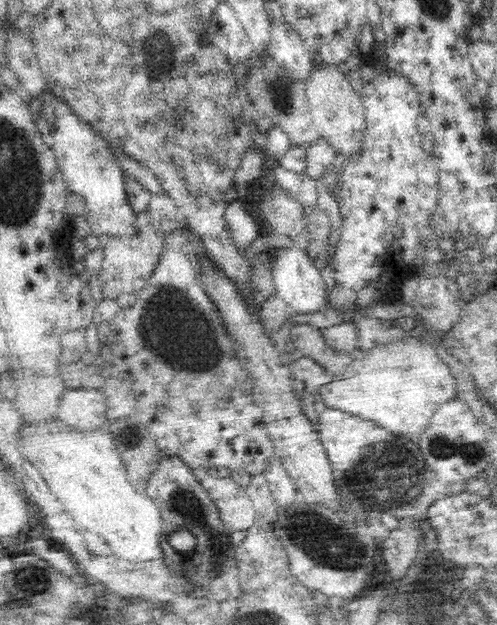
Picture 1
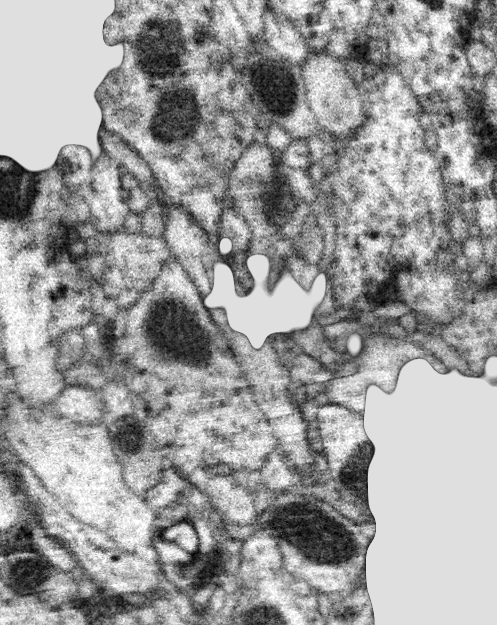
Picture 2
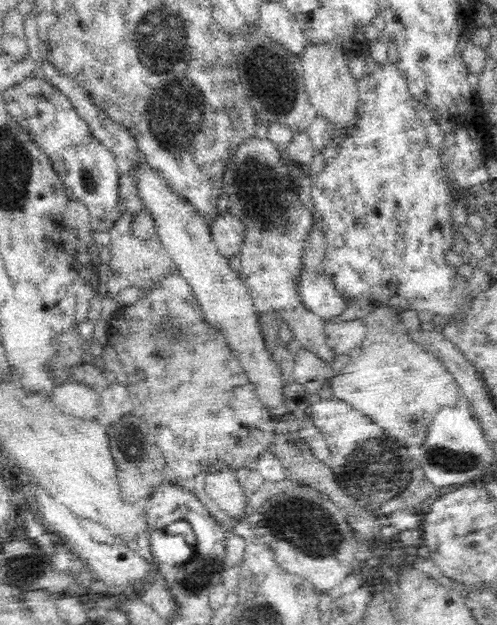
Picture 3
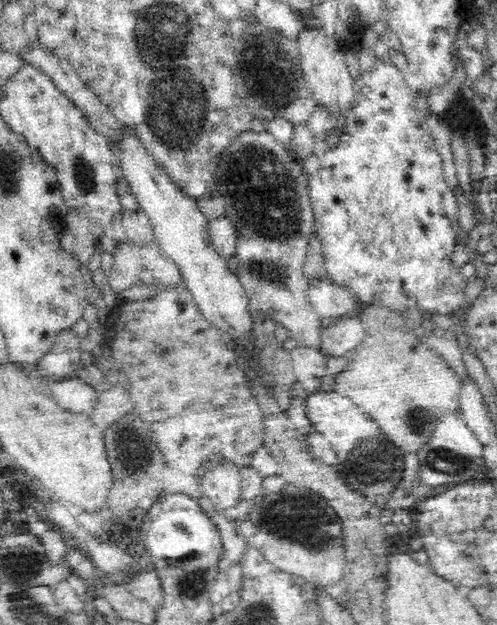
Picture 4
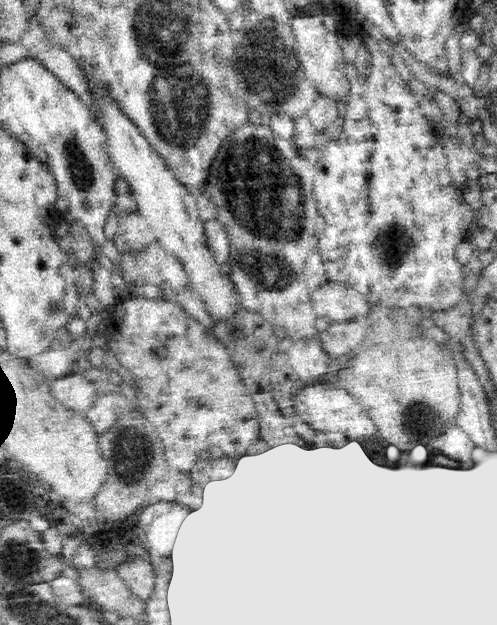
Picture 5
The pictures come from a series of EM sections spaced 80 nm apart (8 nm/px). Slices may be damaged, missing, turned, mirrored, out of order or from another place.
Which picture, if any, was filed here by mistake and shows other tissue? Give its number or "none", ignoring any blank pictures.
none

